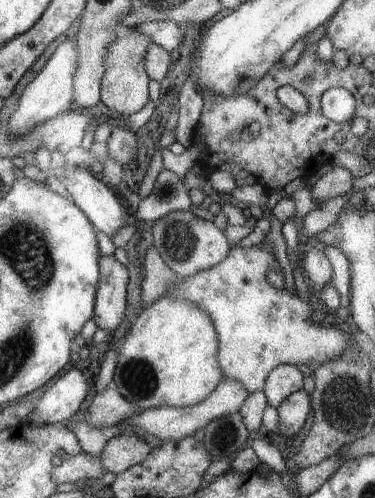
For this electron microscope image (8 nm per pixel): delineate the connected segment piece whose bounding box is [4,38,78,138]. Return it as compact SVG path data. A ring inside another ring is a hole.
M65 39L54 47L54 52L48 56L48 60L39 73L23 89L17 100L17 107L10 114L5 131L17 138L45 119L51 118L58 112L65 112L72 106L72 78L77 66L76 40Z

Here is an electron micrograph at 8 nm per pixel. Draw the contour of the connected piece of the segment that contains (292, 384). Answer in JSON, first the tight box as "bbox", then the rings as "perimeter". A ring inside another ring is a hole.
{"bbox":[264,363,303,409],"perimeter":[[[283,363],[272,368],[265,379],[264,395],[266,404],[274,409],[288,395],[302,388],[303,375],[297,366]]]}

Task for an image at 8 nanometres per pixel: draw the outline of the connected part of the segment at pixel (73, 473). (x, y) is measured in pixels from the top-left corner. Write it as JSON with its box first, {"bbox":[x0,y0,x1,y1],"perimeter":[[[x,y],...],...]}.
{"bbox":[51,451,104,482],"perimeter":[[[79,451],[66,460],[61,461],[59,466],[52,468],[51,478],[57,482],[77,482],[84,478],[99,479],[104,474],[100,463],[100,456],[91,456],[89,453]]]}

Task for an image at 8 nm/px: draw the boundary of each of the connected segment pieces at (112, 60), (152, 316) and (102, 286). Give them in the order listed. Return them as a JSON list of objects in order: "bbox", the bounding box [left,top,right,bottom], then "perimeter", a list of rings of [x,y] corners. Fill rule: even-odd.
[{"bbox":[100,29,151,115],"perimeter":[[[122,29],[119,36],[110,44],[104,56],[104,73],[100,80],[100,101],[119,115],[130,115],[147,104],[147,82],[149,77],[144,72],[146,48],[151,43],[144,34]]]},{"bbox":[111,297,222,409],"perimeter":[[[161,297],[145,306],[136,315],[123,345],[118,347],[114,375],[111,383],[133,407],[154,409],[157,407],[188,407],[200,403],[222,380],[216,361],[216,334],[211,319],[189,301]]]},{"bbox":[90,255,126,333],"perimeter":[[[111,255],[101,256],[90,319],[108,333],[112,333],[123,318],[126,284],[126,268]]]}]

